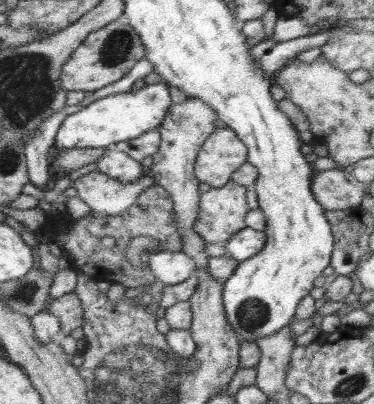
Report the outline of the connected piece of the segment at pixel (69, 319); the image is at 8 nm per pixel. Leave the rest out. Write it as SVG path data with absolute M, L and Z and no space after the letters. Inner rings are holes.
M74 292L65 294L57 299L51 298L47 308L43 311L59 317L62 336L69 335L71 330L83 326L83 305L81 305L81 299Z

